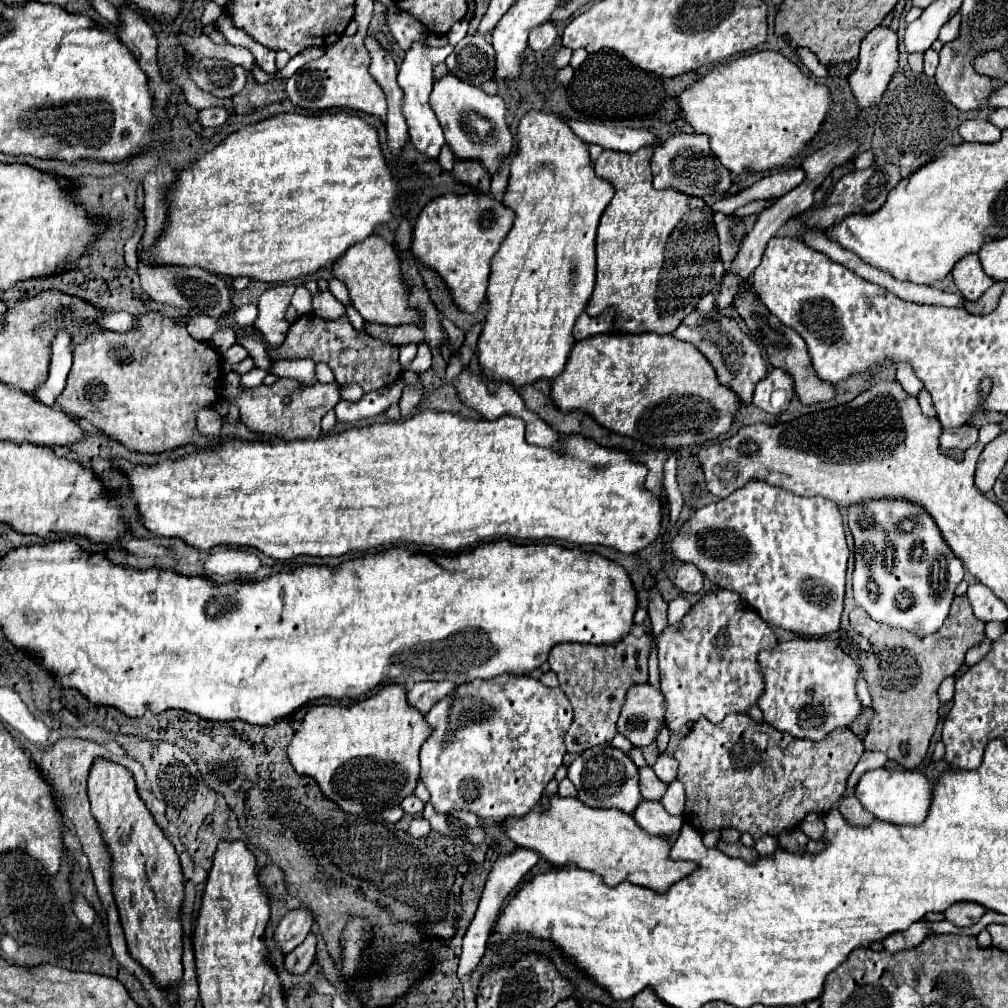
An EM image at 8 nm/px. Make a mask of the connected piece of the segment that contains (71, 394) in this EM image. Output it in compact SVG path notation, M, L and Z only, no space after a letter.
M161 313L137 315L137 319L141 325L135 331L95 331L85 343L75 347L67 387L57 397L57 405L73 417L91 421L99 431L115 437L131 451L161 455L193 443L193 437L197 435L197 411L217 405L223 379L221 357L209 343L193 339L183 327L177 327Z

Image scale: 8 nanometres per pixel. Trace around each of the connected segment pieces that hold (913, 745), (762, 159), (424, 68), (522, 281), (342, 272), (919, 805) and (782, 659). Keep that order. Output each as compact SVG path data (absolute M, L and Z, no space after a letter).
M965 595L953 599L949 617L945 619L943 627L935 635L927 635L927 637L917 637L917 635L905 633L905 631L895 631L887 625L875 623L861 607L855 607L849 617L851 617L851 627L857 633L861 633L863 637L867 637L869 643L873 645L871 653L861 653L863 677L869 685L869 693L873 697L873 711L875 711L875 717L869 723L869 735L863 739L865 749L881 751L889 759L903 765L905 769L915 769L923 763L923 759L927 755L929 741L933 737L933 731L935 731L935 725L939 719L937 717L937 709L939 709L937 689L945 677L955 675L955 671L965 663L965 653L985 639L985 625L973 617L969 601Z
M757 51L753 55L717 65L679 95L679 105L685 121L695 129L695 133L705 133L711 137L711 151L733 175L769 175L799 155L813 141L829 117L833 99L825 85L813 83L811 77L801 73L797 65L781 53Z
M413 43L405 51L405 57L403 57L403 61L399 65L399 73L397 73L397 83L405 93L403 115L405 115L407 125L409 125L409 137L411 137L417 151L421 151L421 153L425 153L427 157L433 157L433 159L437 159L441 147L445 145L445 137L443 137L443 129L439 125L439 119L429 105L429 93L431 93L433 81L435 81L435 77L433 77L435 67L439 63L443 63L451 51L453 51L453 45L431 49L431 47L425 47L423 43Z
M525 113L519 121L515 139L517 149L511 157L511 175L503 195L503 205L515 213L515 221L491 261L487 289L489 313L477 345L481 375L487 377L491 393L495 393L501 383L509 383L519 389L541 379L555 379L563 373L575 345L571 333L573 325L585 311L595 285L595 233L599 217L613 199L613 187L609 181L595 175L589 145L577 139L567 123L555 113Z
M371 235L363 243L355 243L351 249L347 249L347 253L333 265L333 275L347 285L353 307L361 313L365 321L391 327L399 325L423 327L423 315L407 303L411 293L411 283L407 281L401 269L401 259L395 247L383 241L381 237Z
M873 769L865 773L857 787L855 797L873 813L875 819L895 823L895 825L919 825L929 813L931 799L933 799L933 781L925 777L921 771L887 771L887 769Z
M829 639L781 641L775 651L761 651L759 663L765 675L765 693L759 699L765 723L799 739L819 741L831 731L853 723L863 705L855 685L861 669Z

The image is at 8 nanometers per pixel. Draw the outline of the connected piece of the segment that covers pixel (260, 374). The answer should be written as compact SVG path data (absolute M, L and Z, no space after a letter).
M255 367L251 373L241 375L241 385L243 385L243 387L259 387L259 385L263 385L263 379L265 379L265 377L267 377L267 373L265 373L263 369Z

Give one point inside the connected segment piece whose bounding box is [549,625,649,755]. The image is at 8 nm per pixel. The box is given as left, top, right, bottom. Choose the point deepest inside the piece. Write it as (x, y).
(596, 678)

